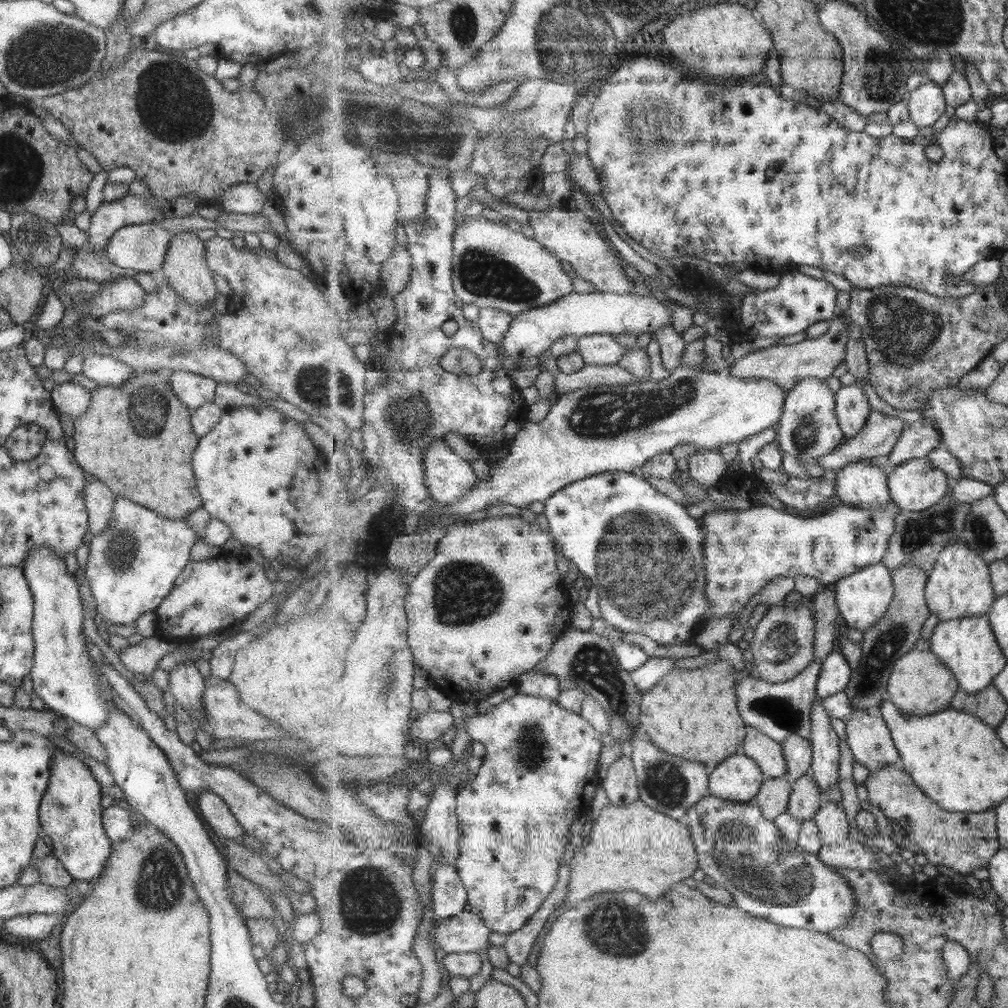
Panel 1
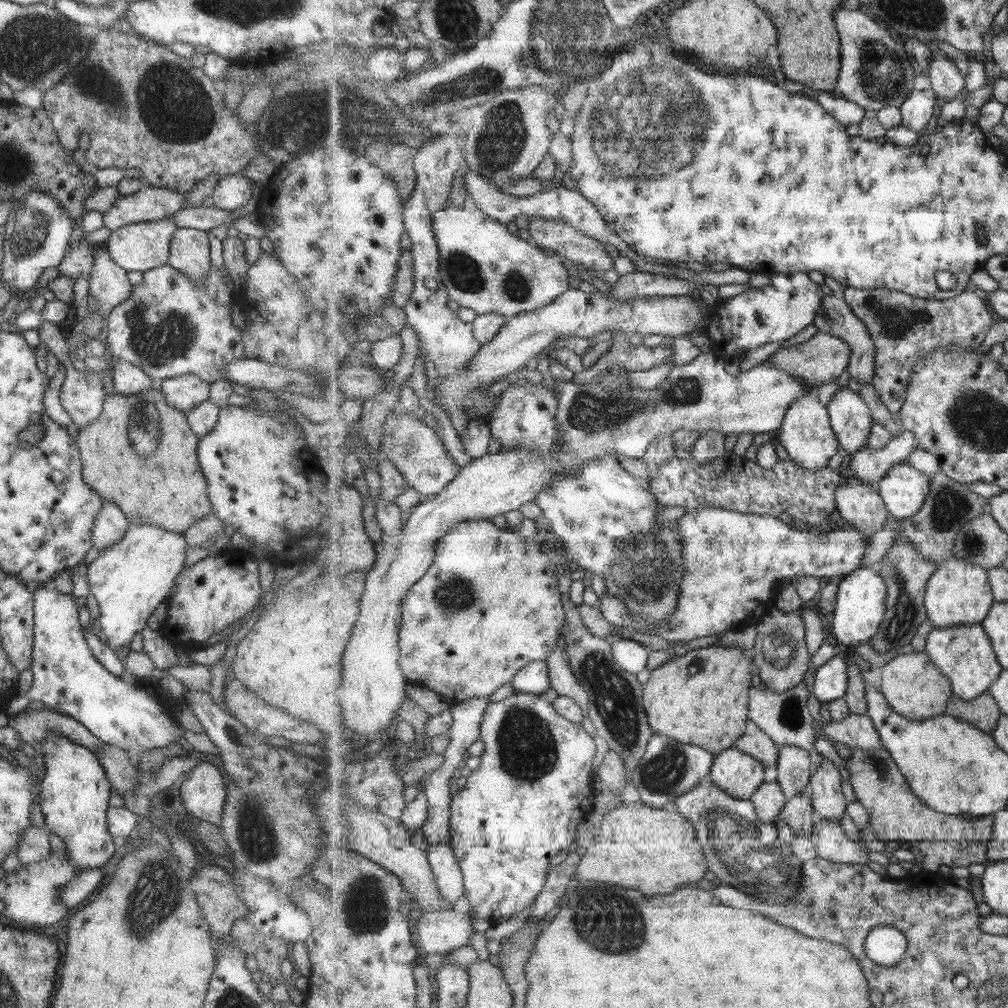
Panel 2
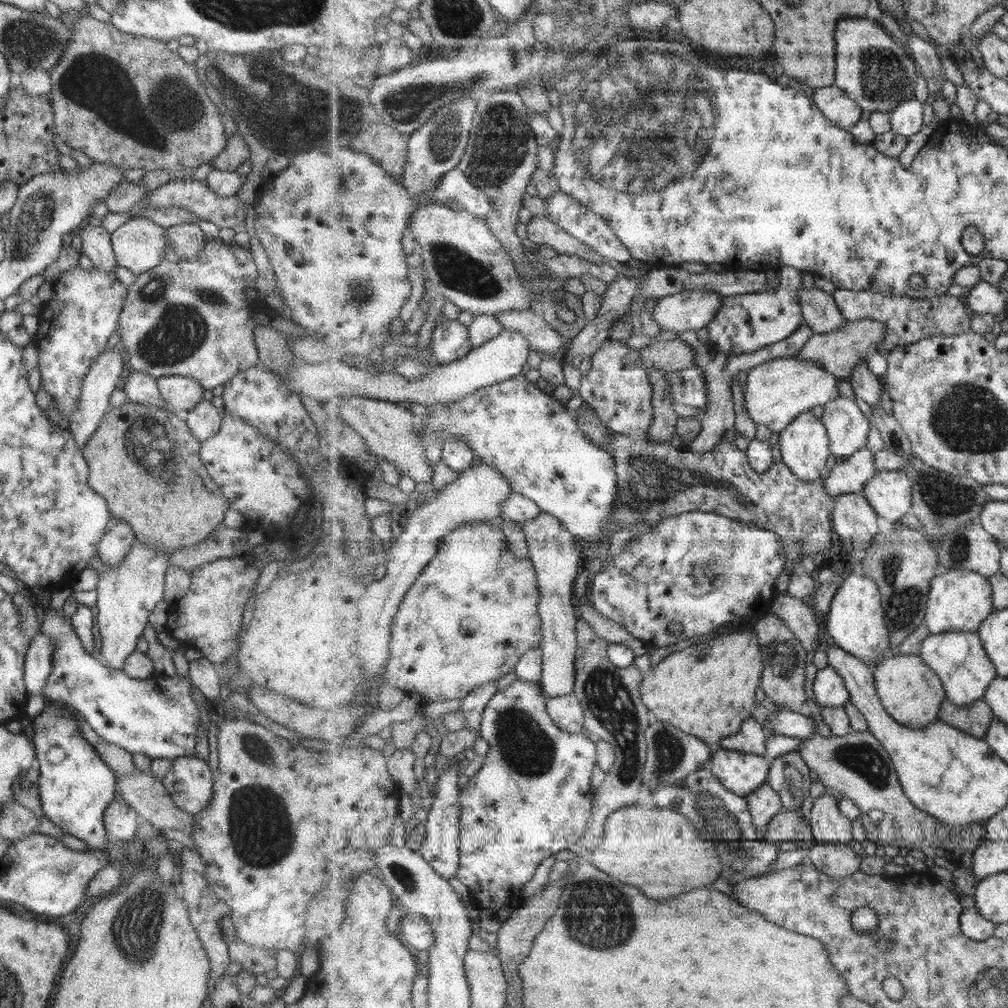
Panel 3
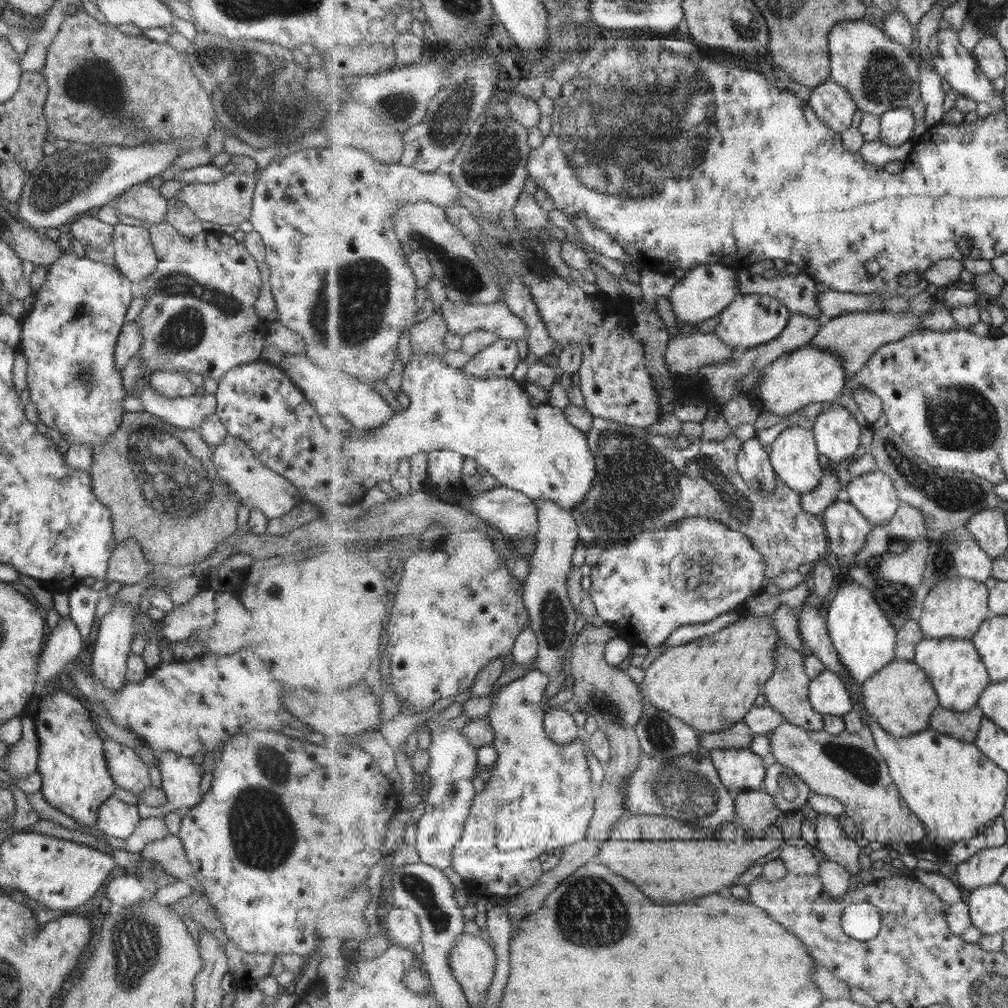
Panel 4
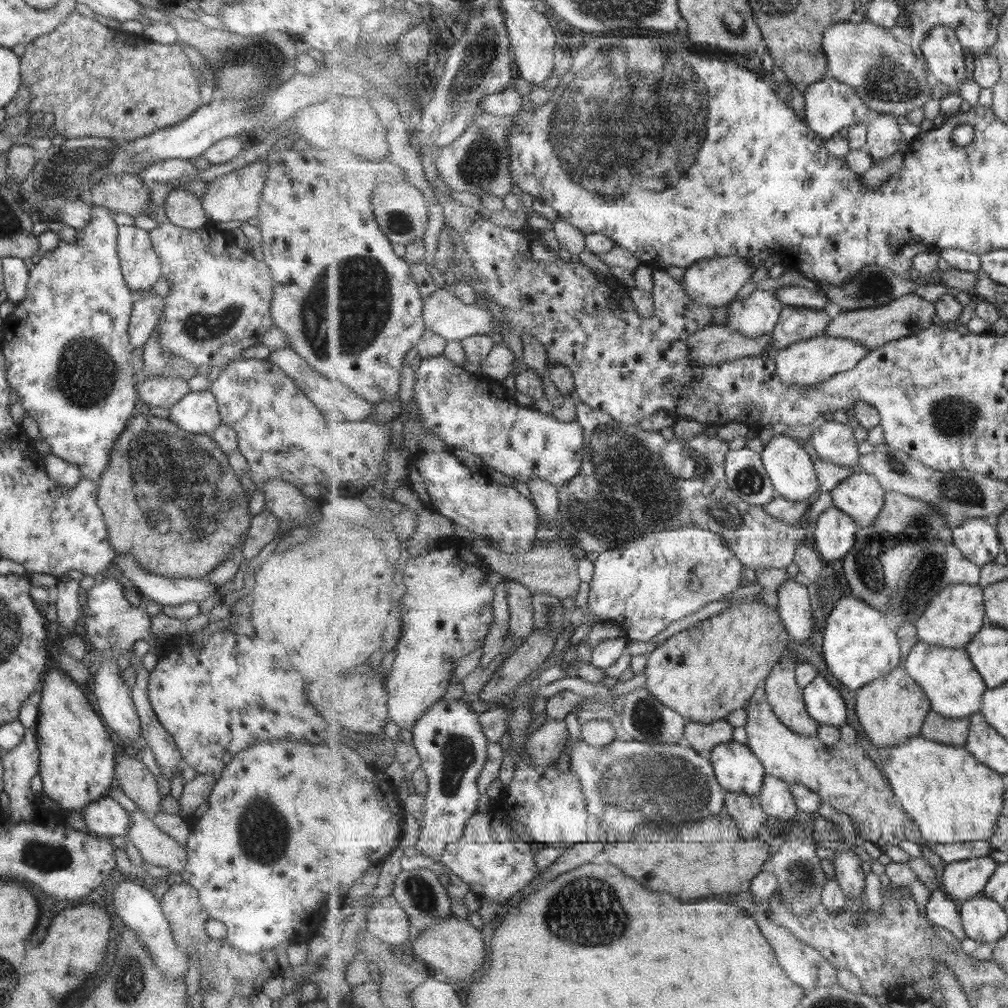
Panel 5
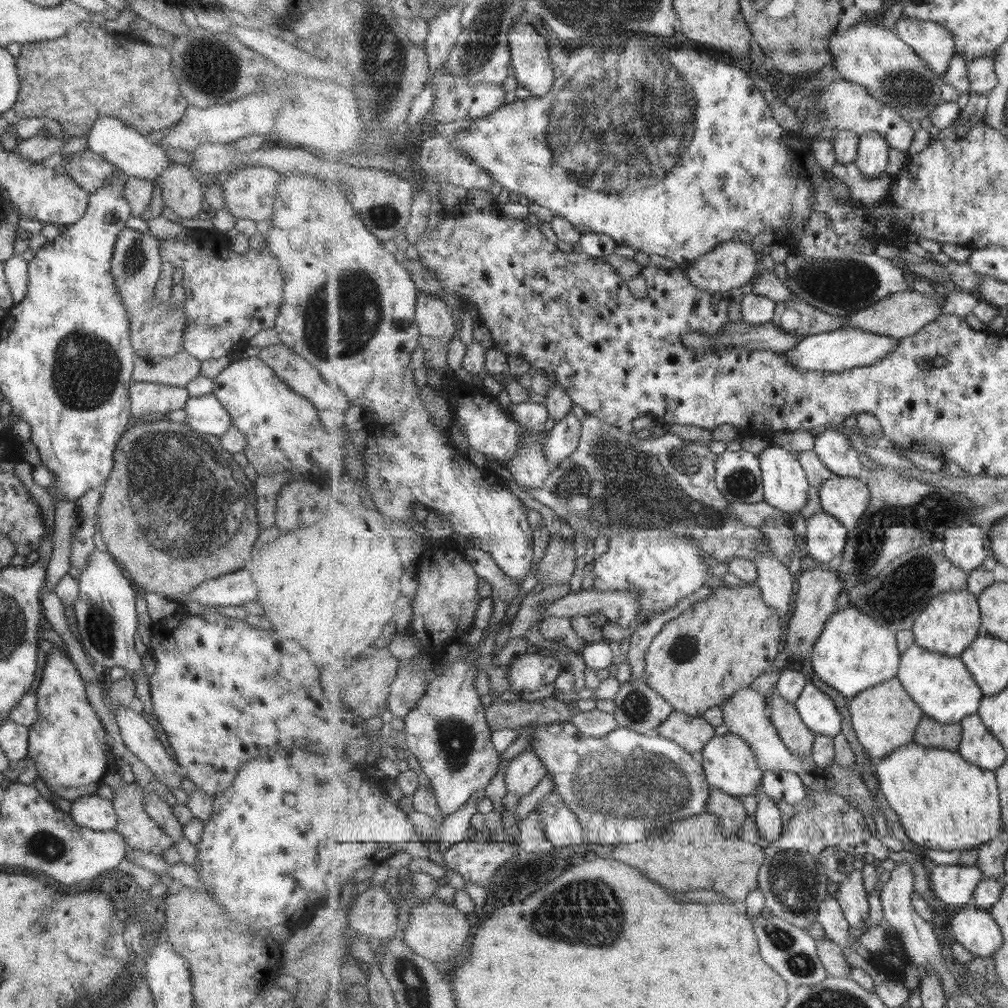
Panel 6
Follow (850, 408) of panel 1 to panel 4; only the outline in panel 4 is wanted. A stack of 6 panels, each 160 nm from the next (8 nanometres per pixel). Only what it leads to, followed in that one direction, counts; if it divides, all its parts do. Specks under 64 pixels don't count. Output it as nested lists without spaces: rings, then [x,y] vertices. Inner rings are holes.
[[[826,405],[812,426],[818,449],[830,461],[838,465],[851,458],[861,446],[862,426],[847,408],[830,408]]]

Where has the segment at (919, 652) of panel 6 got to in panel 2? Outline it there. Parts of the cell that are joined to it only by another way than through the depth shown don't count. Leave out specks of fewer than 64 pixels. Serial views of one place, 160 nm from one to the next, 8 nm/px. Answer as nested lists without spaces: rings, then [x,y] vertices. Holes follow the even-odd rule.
[[[982,623],[934,628],[929,633],[926,651],[942,673],[950,678],[954,694],[965,700],[987,693],[1004,669],[999,664],[990,635],[986,633]]]

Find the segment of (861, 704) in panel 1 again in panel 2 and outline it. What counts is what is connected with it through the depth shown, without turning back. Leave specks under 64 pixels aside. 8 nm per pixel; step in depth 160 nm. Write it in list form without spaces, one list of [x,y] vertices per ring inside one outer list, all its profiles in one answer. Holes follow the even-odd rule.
[[[899,538],[899,542],[888,550],[885,556],[885,565],[878,572],[886,580],[888,588],[886,620],[882,622],[878,633],[872,638],[870,645],[880,654],[901,650],[912,644],[918,633],[918,628],[928,619],[926,610],[926,590],[928,581],[939,565],[931,559],[926,559],[919,549],[911,544],[909,538]]]

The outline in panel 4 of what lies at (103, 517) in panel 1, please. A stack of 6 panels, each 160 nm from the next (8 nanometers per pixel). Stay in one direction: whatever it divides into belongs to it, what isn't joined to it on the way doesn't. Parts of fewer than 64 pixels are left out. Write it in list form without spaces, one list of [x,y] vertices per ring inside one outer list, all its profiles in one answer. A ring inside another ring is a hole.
[[[133,539],[116,544],[108,564],[104,578],[100,581],[102,588],[105,580],[119,582],[121,585],[131,585],[147,580],[154,566],[150,564],[140,551],[139,544]]]

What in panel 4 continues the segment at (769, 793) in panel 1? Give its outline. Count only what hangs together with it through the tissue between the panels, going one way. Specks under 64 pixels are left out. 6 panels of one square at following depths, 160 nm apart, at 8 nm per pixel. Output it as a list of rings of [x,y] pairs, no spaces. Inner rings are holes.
[[[765,790],[742,792],[735,799],[738,824],[750,838],[767,838],[771,826],[783,815],[773,797]]]

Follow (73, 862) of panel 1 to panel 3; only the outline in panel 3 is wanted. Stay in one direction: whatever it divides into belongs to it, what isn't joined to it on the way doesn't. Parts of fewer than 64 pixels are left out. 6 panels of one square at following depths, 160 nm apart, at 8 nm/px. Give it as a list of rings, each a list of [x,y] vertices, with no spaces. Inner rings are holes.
[[[45,703],[41,713],[30,719],[31,742],[39,763],[38,796],[41,814],[64,833],[75,836],[87,844],[87,851],[101,848],[106,830],[102,819],[103,810],[113,801],[116,776],[99,758],[99,755],[83,740],[78,729],[77,716],[53,703]],[[57,747],[65,754],[57,763],[47,761],[47,750]]]

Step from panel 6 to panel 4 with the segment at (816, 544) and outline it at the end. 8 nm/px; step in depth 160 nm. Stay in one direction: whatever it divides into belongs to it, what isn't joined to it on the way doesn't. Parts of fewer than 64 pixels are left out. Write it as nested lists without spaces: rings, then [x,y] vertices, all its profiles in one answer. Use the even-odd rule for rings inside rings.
[[[837,501],[822,513],[829,537],[828,550],[841,560],[856,555],[875,531],[871,520],[849,501]]]

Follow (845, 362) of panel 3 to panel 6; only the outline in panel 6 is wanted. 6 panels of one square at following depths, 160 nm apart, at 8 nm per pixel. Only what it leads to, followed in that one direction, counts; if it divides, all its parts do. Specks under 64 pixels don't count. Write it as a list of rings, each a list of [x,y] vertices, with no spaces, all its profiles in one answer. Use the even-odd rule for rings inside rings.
[[[905,291],[890,294],[873,306],[851,315],[847,326],[871,331],[873,334],[887,335],[899,341],[917,334],[933,322],[943,312],[946,304],[943,295],[926,295],[919,291]]]

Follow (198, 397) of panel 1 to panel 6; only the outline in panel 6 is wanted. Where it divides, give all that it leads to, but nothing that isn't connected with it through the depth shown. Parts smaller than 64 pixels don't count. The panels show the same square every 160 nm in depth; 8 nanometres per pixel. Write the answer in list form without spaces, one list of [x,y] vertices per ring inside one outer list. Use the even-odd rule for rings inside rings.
[[[131,382],[128,388],[128,397],[130,420],[133,423],[152,417],[164,418],[173,410],[181,410],[186,405],[189,395],[184,388],[148,382]]]

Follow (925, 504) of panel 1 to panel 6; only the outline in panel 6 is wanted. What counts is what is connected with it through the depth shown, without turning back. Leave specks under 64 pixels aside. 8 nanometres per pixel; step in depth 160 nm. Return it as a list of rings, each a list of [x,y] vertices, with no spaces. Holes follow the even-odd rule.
[[[835,476],[820,488],[823,511],[839,519],[851,532],[871,506],[871,488],[865,478]]]

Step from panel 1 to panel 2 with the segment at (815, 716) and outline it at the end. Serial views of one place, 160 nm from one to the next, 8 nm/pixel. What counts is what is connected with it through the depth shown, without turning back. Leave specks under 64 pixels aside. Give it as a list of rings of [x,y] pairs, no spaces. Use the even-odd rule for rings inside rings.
[[[822,759],[820,765],[813,770],[809,791],[818,818],[837,820],[846,813],[848,805],[843,796],[843,778],[839,768],[828,760]]]

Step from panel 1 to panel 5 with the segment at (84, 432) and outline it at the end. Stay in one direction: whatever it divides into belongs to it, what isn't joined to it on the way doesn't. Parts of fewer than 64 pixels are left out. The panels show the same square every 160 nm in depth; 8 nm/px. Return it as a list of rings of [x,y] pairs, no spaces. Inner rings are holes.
[[[134,413],[114,442],[107,462],[107,469],[99,476],[99,481],[96,482],[96,506],[101,509],[103,523],[105,523],[104,529],[107,530],[107,541],[109,541],[116,555],[130,554],[133,560],[147,572],[168,579],[201,579],[209,574],[217,564],[229,559],[233,548],[238,546],[243,539],[246,539],[250,518],[252,517],[249,515],[249,509],[247,509],[248,494],[243,491],[245,491],[244,487],[240,485],[240,482],[235,478],[235,474],[231,472],[231,466],[227,464],[227,457],[208,436],[186,433],[169,419],[158,418],[150,414]]]

